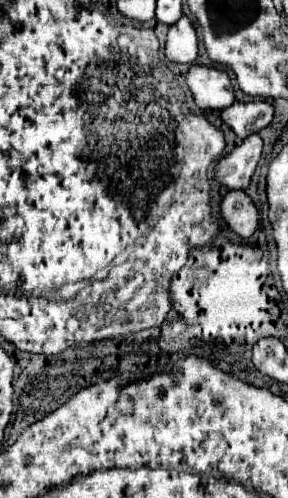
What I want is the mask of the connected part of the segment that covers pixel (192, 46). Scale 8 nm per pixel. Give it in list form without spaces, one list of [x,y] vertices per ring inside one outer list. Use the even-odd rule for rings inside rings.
[[[187,16],[179,18],[175,24],[171,24],[167,32],[167,44],[165,44],[165,56],[171,62],[179,64],[191,64],[195,62],[199,52],[197,44],[197,32]]]

